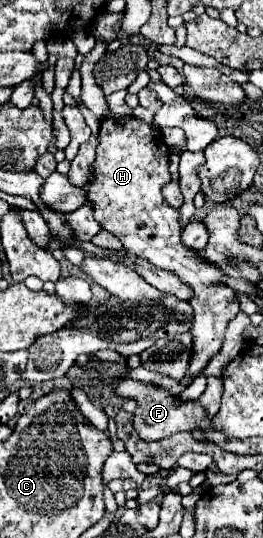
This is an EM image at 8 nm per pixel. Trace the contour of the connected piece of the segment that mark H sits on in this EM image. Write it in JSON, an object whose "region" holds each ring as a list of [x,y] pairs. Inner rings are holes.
{"region":[[[108,113],[100,121],[98,141],[96,161],[92,163],[92,181],[88,181],[88,187],[82,187],[88,203],[94,205],[94,219],[102,229],[114,233],[130,255],[144,257],[152,265],[178,275],[196,293],[190,301],[194,309],[194,323],[190,329],[194,337],[194,355],[184,377],[194,379],[204,371],[210,357],[220,351],[226,325],[240,311],[234,301],[234,291],[224,285],[214,285],[212,281],[218,281],[224,273],[208,261],[196,257],[196,251],[186,249],[180,241],[182,229],[178,223],[178,211],[172,209],[160,193],[160,189],[172,181],[168,171],[170,149],[164,143],[162,131],[132,115]]]}

